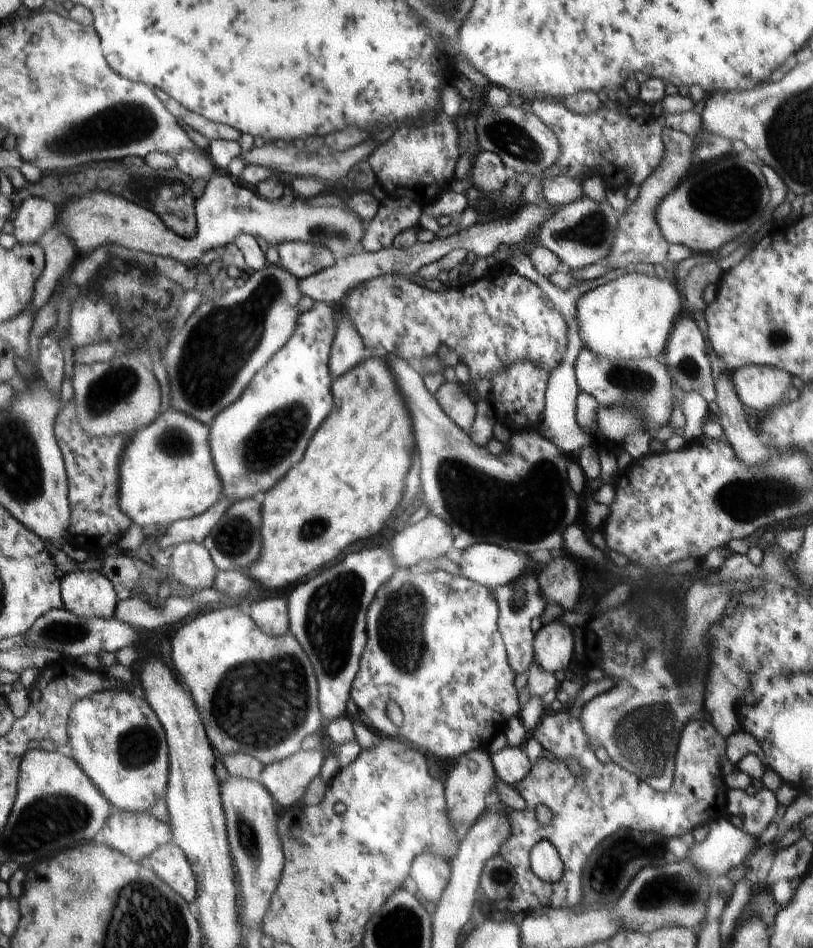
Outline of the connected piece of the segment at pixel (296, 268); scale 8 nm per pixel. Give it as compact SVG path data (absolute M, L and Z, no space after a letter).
M290 241L278 245L279 264L299 280L334 264L331 251L317 245Z

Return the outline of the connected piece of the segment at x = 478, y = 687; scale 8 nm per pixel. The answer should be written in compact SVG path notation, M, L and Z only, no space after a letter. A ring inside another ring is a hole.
M398 570L384 586L378 588L374 600L370 603L367 610L367 643L366 648L359 662L359 671L352 684L352 697L356 703L357 710L366 714L372 722L372 726L379 734L386 738L404 738L406 737L416 748L426 752L438 763L446 763L449 760L457 760L467 752L474 749L480 749L489 753L492 738L500 732L505 732L508 720L512 717L518 717L522 710L518 701L518 692L514 686L514 677L516 673L510 666L507 650L498 628L499 606L493 590L482 583L470 580L464 576L448 574L443 570L428 572L426 574L412 574L408 570ZM398 704L404 715L402 726L398 727L390 721L386 714L386 706Z

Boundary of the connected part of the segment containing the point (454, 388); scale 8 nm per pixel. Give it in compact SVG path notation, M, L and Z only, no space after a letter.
M450 376L441 384L434 396L452 422L468 435L476 416L475 404L472 403L458 381Z

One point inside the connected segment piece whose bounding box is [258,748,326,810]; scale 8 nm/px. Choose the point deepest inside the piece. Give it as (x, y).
(287, 780)

